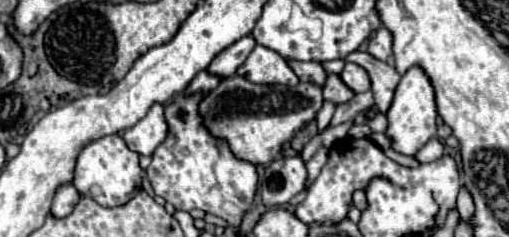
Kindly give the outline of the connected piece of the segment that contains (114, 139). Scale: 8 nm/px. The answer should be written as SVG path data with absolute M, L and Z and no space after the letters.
M111 134L87 144L81 150L77 158L73 186L79 190L79 194L93 198L97 204L113 208L129 202L131 196L141 190L141 180L143 180L143 170L139 166L139 154L129 150L119 134Z

